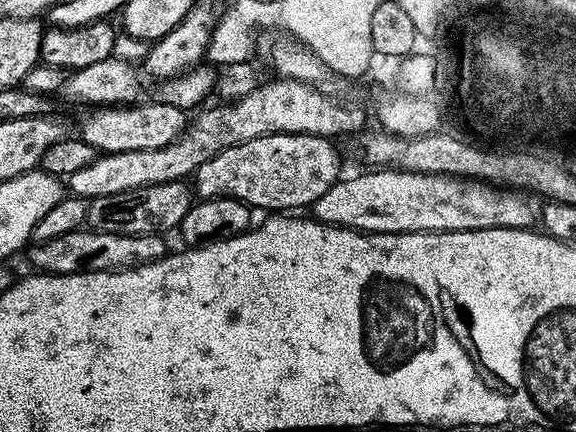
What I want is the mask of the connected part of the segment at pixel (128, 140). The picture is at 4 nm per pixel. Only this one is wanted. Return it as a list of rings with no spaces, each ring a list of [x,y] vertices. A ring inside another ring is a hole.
[[[148,100],[148,105],[123,103],[118,107],[95,107],[83,121],[81,136],[100,154],[120,153],[121,151],[153,151],[173,143],[189,124],[189,117],[184,110],[169,103]]]

